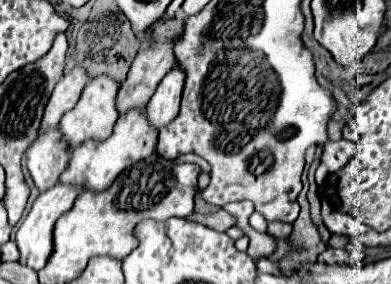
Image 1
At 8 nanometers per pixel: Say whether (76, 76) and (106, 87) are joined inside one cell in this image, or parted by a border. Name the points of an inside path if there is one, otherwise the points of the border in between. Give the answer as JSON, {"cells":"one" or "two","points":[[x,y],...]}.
{"cells":"two","points":[[57,128],[61,118],[69,110],[72,110],[79,101],[83,88],[88,84],[88,81]]}

